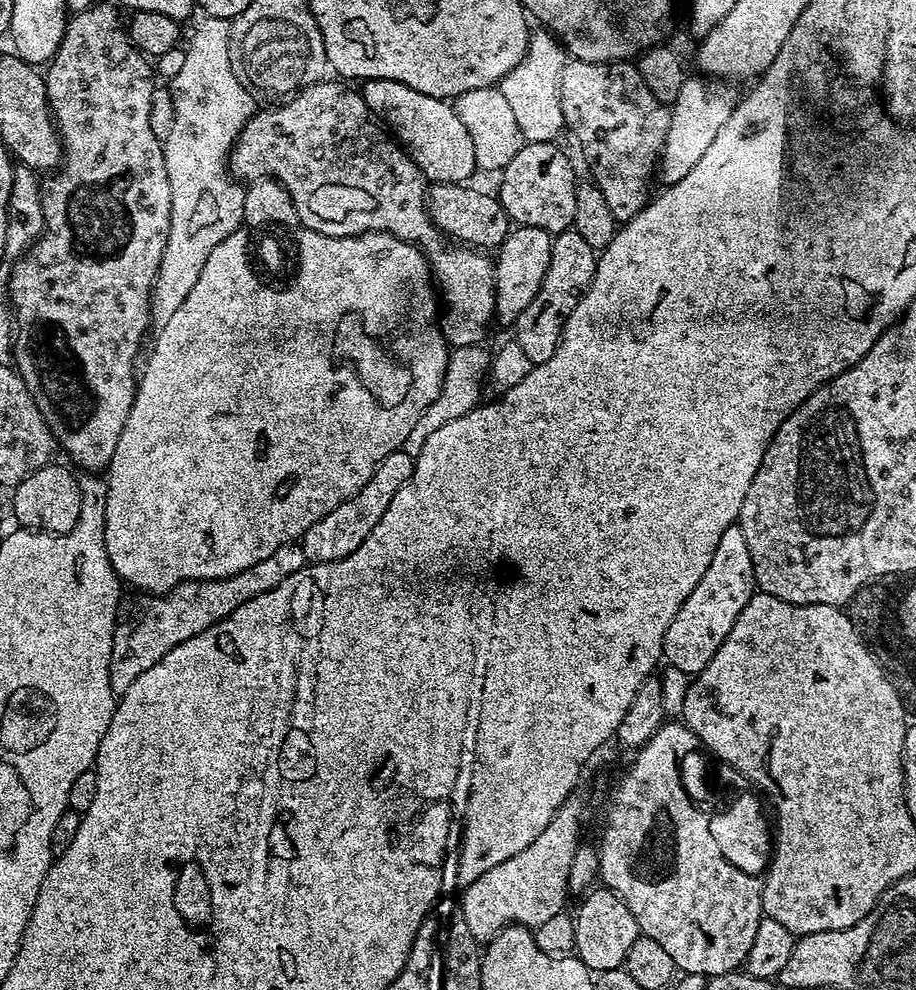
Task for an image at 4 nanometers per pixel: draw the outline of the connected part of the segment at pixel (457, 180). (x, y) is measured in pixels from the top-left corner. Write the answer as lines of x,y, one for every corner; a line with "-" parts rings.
365,80
362,95
368,111
420,167
425,181
432,184
463,184
471,181
472,175
477,175
470,134
466,134
466,126
462,126
455,107
447,99
410,90
410,86
393,80

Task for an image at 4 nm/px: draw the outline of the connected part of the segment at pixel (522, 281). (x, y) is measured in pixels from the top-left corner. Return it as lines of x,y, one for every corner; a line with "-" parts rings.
516,226
498,247
494,256
496,266
496,315
495,323
515,325
518,314
534,302
542,278
546,278
546,266
550,266
550,250
553,233
532,226

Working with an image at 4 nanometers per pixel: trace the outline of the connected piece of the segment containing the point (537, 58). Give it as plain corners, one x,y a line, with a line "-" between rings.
532,30
528,34
526,54
510,74
500,79
498,87
512,109
514,119
518,121
518,130
522,130
529,145
551,144
556,135
565,131
564,115
560,106
560,79
566,63
563,44
547,30

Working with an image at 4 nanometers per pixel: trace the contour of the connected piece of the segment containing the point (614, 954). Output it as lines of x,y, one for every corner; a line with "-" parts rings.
603,886
593,887
581,900
584,901
581,902
580,909
574,912
575,955
579,956
582,963
594,974
621,967
630,946
634,946
634,942
642,935
638,922
634,922
634,914
630,914
630,906
626,906
626,902
618,898
618,894

